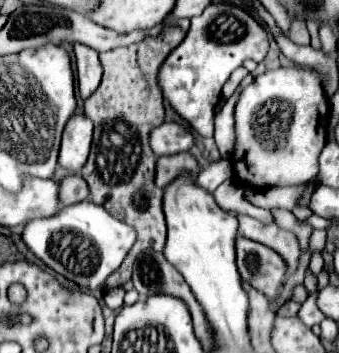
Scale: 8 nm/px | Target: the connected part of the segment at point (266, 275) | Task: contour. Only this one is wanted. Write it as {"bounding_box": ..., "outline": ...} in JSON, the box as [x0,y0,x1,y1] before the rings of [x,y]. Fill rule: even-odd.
{"bounding_box":[235,236,287,300],"outline":[[[243,236],[237,238],[235,248],[237,248],[237,268],[241,280],[251,284],[269,300],[275,300],[287,272],[285,260],[275,250],[259,242],[247,240]]]}

